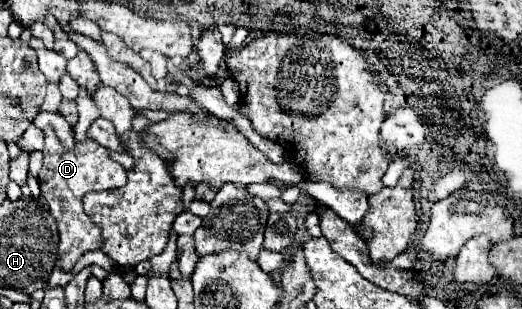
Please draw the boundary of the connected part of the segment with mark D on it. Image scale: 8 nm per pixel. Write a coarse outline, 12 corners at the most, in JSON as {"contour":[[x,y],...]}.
{"contour":[[44,129],[40,193],[58,223],[58,267],[102,247],[88,191],[120,189],[126,169],[94,139],[66,149]]}

